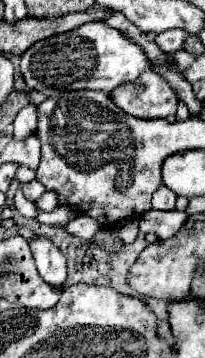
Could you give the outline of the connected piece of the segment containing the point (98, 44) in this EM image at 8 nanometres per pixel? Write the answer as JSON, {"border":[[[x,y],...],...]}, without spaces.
{"border":[[[90,22],[82,28],[74,28],[74,32],[62,32],[62,36],[50,36],[50,40],[40,40],[38,44],[30,46],[26,54],[22,54],[20,70],[26,80],[26,86],[46,96],[52,96],[58,90],[102,90],[106,94],[112,94],[114,88],[126,82],[134,82],[140,76],[140,72],[150,70],[150,60],[146,52],[128,34],[110,28],[102,22]]]}

